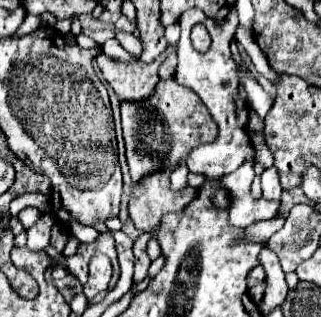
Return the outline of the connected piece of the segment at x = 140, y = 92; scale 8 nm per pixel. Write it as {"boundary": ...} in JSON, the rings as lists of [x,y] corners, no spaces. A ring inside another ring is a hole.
{"boundary":[[[105,54],[97,56],[97,64],[103,72],[103,78],[111,84],[111,88],[115,90],[121,102],[123,100],[135,100],[135,102],[147,100],[147,96],[151,96],[151,92],[155,90],[155,84],[159,82],[157,68],[161,66],[163,60],[165,56],[157,56],[149,64],[141,60],[135,60],[133,64],[125,64]]]}

